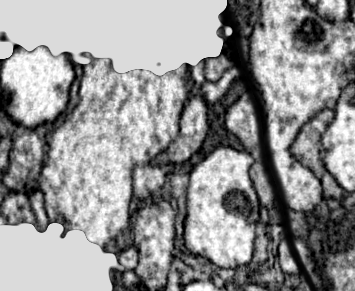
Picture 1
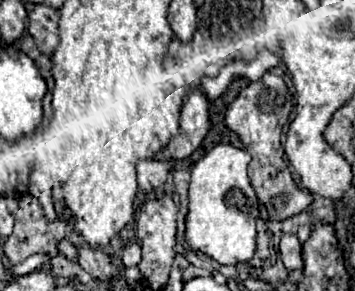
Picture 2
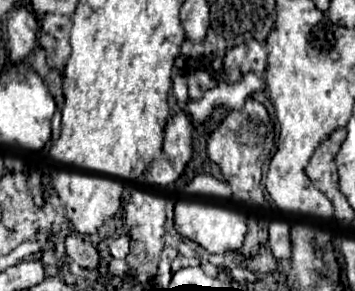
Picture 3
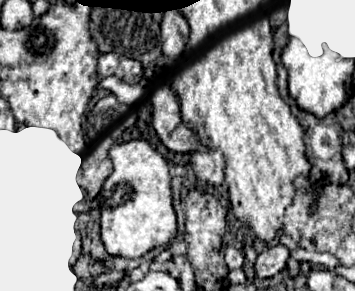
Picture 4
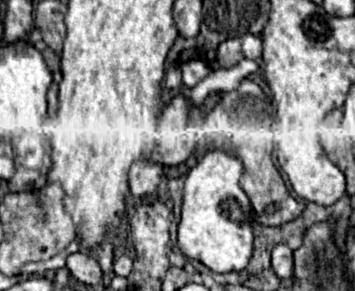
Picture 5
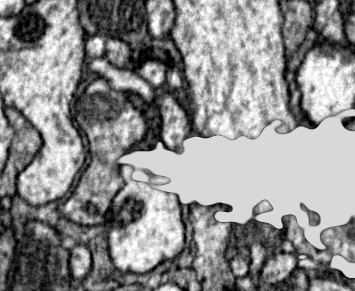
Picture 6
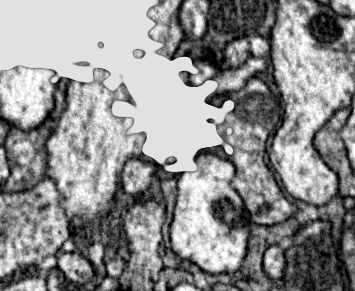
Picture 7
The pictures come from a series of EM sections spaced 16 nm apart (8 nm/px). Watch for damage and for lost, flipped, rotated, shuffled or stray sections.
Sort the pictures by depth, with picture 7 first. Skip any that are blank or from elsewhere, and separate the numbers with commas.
7, 6, 5, 4, 3, 2, 1

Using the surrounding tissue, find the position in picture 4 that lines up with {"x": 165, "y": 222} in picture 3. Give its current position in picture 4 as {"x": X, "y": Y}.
{"x": 185, "y": 230}

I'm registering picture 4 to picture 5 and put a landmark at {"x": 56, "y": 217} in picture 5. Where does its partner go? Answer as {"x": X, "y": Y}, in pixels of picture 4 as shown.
{"x": 299, "y": 208}

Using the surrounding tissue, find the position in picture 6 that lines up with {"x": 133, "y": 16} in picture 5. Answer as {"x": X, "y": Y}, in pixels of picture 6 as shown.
{"x": 214, "y": 16}

